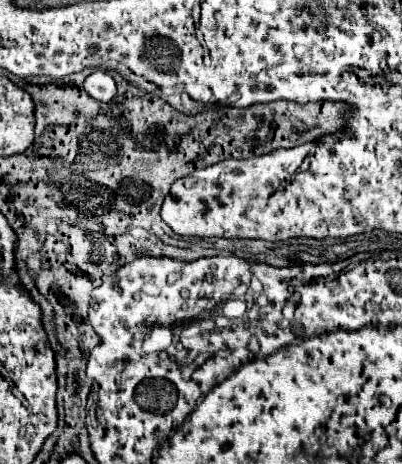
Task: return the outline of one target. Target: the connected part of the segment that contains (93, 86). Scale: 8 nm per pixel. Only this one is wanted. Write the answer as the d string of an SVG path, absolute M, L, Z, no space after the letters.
M95 71L95 73L91 73L91 75L85 79L83 87L85 87L85 91L87 91L93 99L103 101L103 103L111 101L111 99L117 95L115 79L113 79L109 73L105 73L105 71Z

